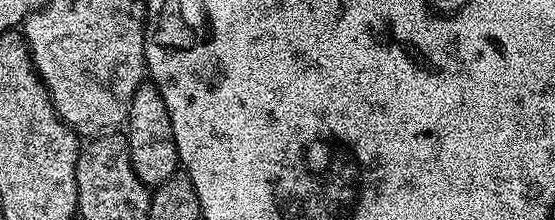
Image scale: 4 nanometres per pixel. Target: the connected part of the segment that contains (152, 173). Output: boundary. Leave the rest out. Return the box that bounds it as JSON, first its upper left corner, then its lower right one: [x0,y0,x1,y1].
[125,80,180,188]

